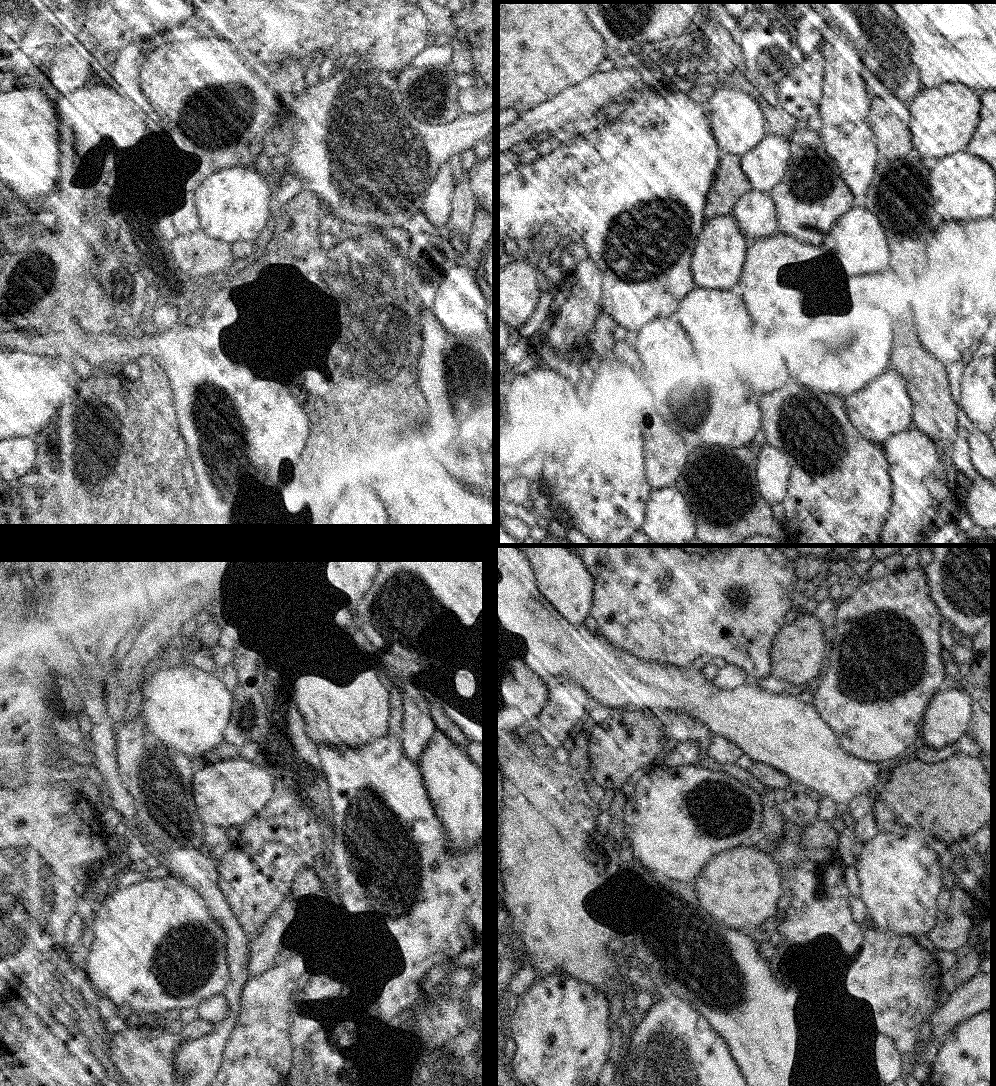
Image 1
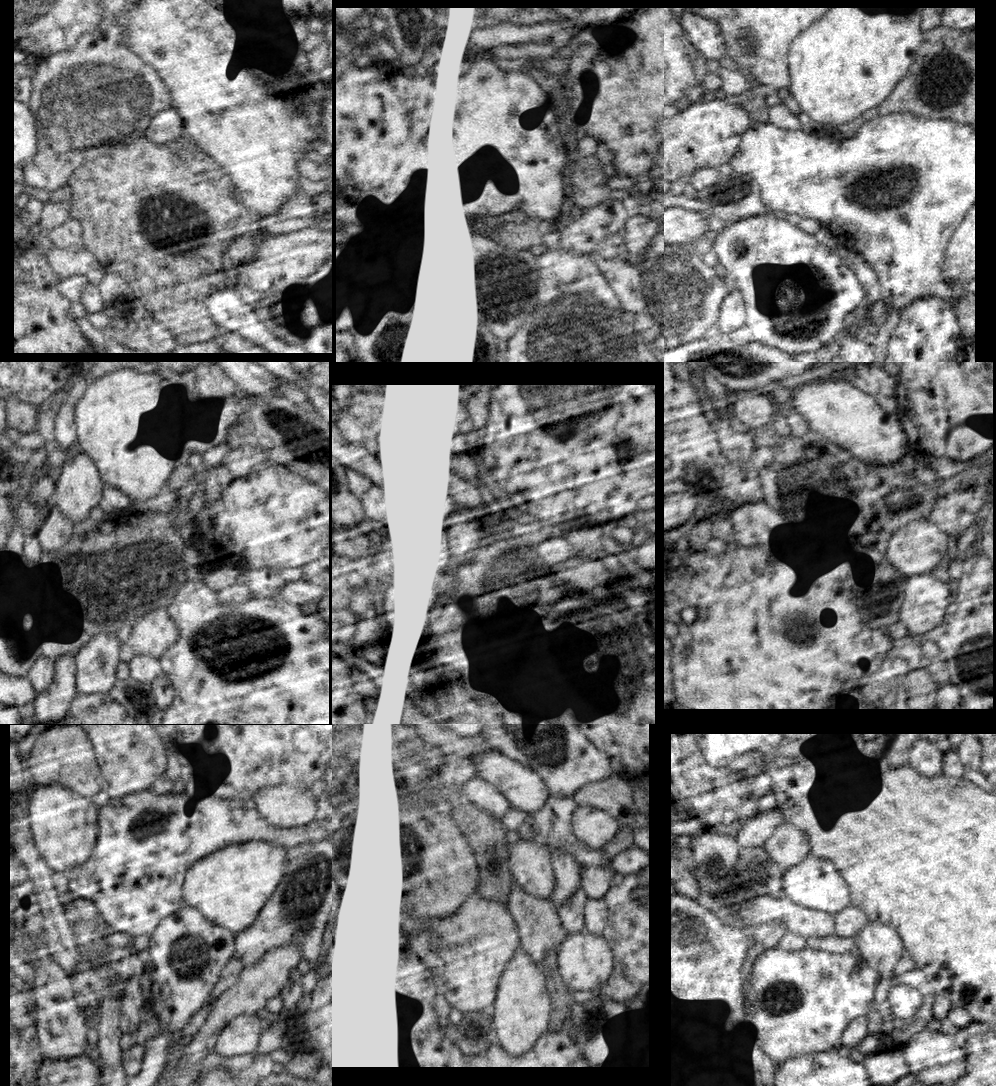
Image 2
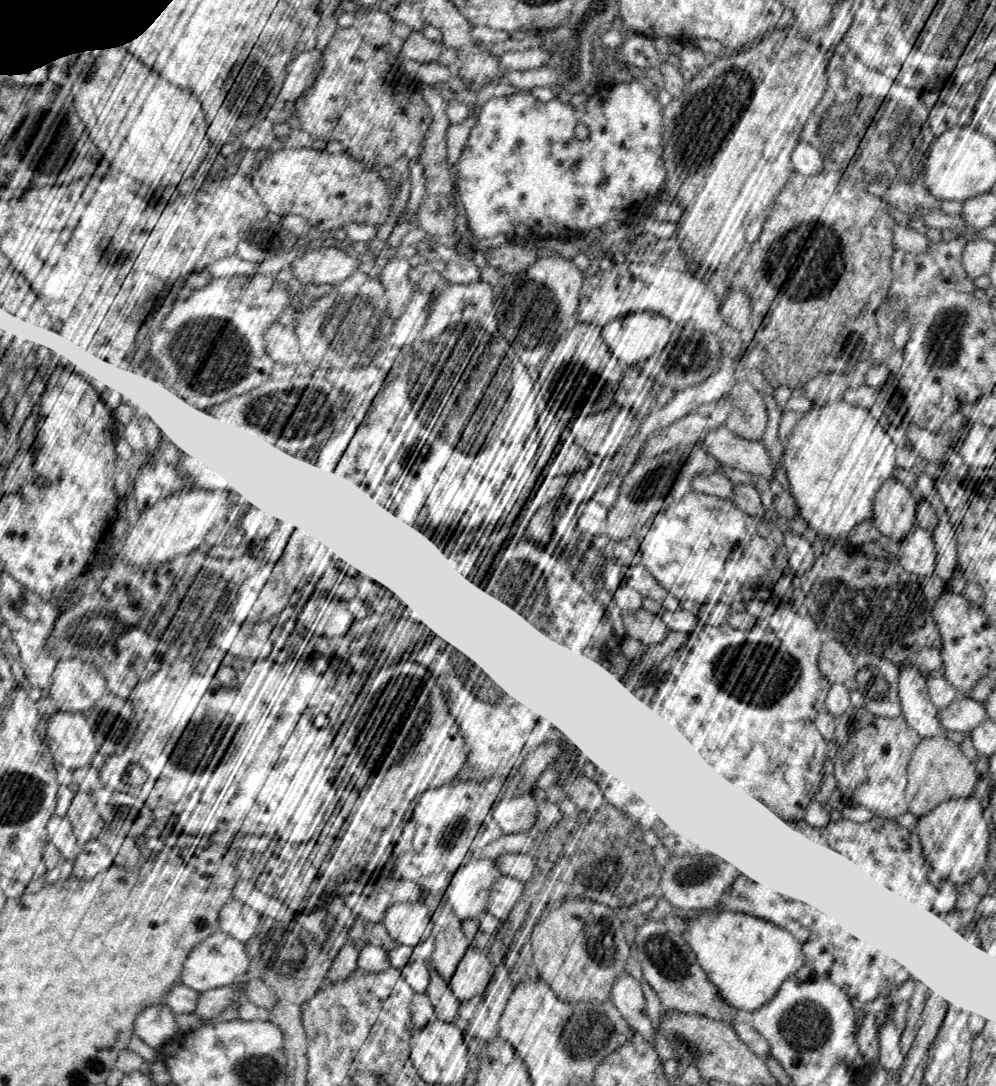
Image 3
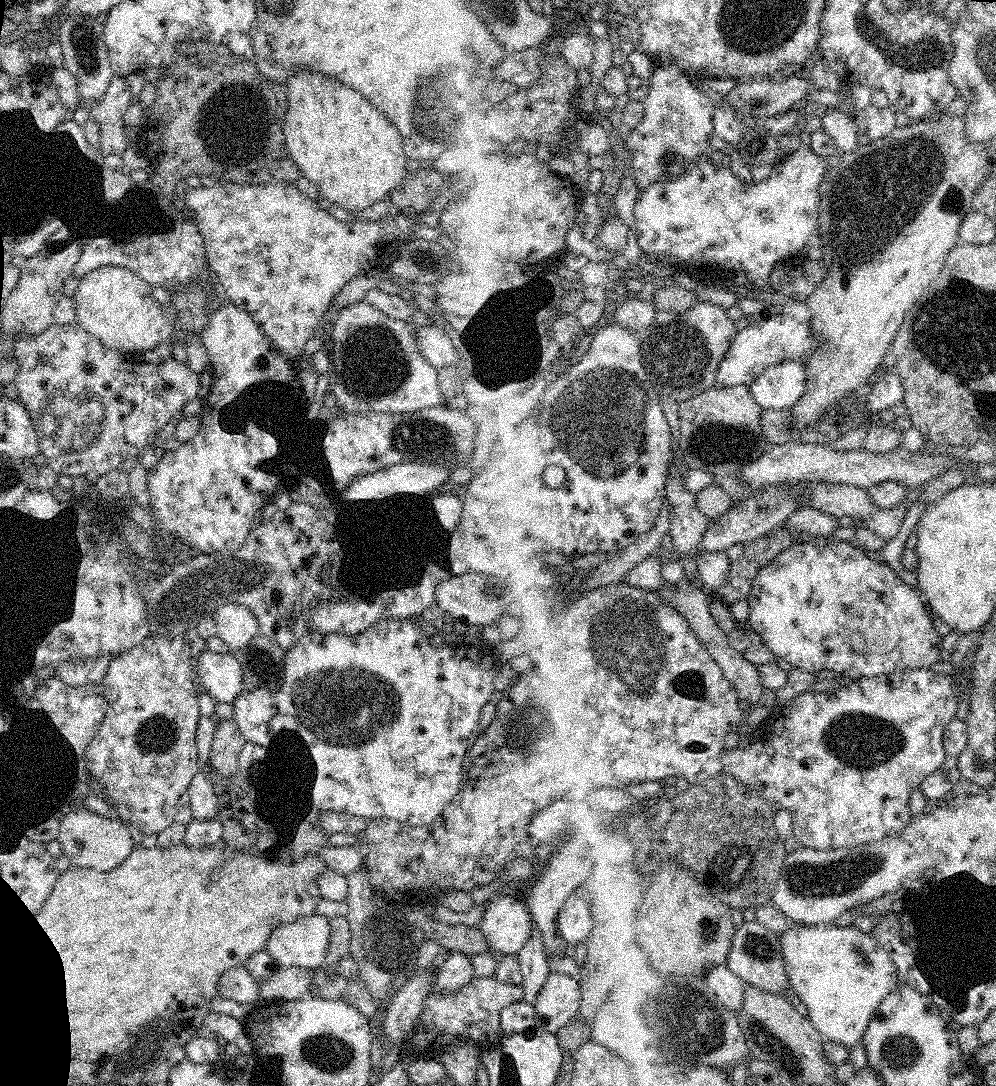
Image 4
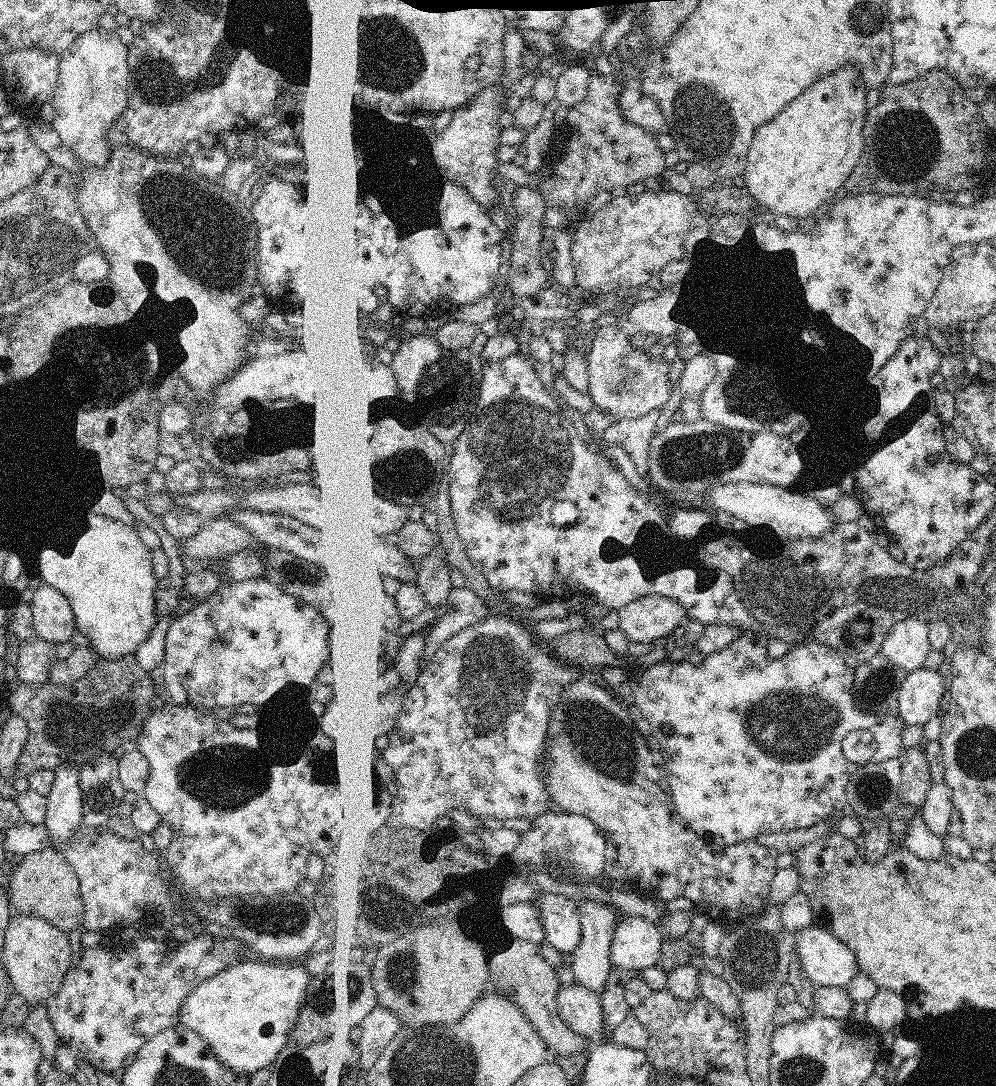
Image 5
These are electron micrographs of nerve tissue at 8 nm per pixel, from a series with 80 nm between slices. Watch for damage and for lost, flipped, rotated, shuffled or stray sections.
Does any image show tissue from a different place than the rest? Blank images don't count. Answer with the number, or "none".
1

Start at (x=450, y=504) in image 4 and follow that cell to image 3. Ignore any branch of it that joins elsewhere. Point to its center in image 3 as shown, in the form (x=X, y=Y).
(x=259, y=523)

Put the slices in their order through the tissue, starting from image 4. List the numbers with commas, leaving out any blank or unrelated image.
4, 5, 3, 2

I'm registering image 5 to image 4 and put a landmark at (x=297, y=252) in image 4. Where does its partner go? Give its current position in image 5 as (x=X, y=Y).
(x=847, y=272)

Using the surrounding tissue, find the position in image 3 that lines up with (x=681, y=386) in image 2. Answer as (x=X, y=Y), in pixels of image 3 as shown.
(x=358, y=440)

